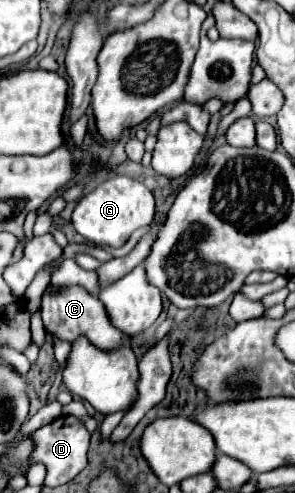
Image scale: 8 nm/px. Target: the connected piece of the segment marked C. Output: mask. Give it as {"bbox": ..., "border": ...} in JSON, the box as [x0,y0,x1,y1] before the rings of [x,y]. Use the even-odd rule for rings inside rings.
{"bbox":[41,284,129,350],"border":[[[49,284],[47,290],[43,292],[41,316],[43,316],[45,330],[67,342],[73,342],[81,334],[85,334],[101,350],[111,350],[119,344],[129,342],[129,338],[123,332],[119,332],[111,326],[107,312],[103,310],[103,304],[99,302],[99,298],[89,294],[83,286],[53,286],[53,284]]]}

